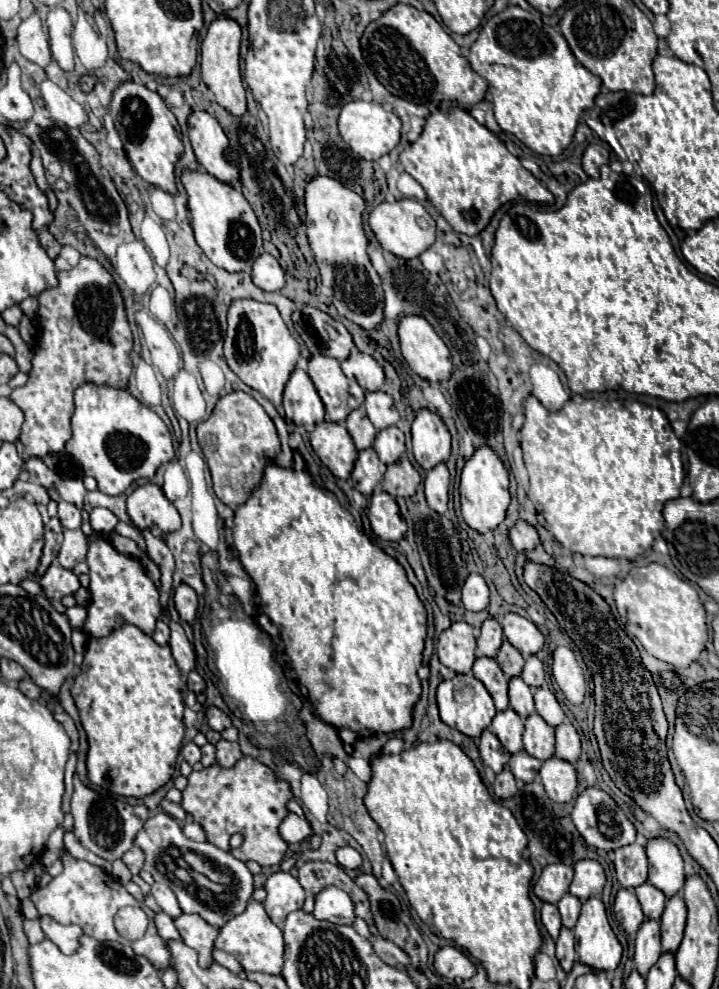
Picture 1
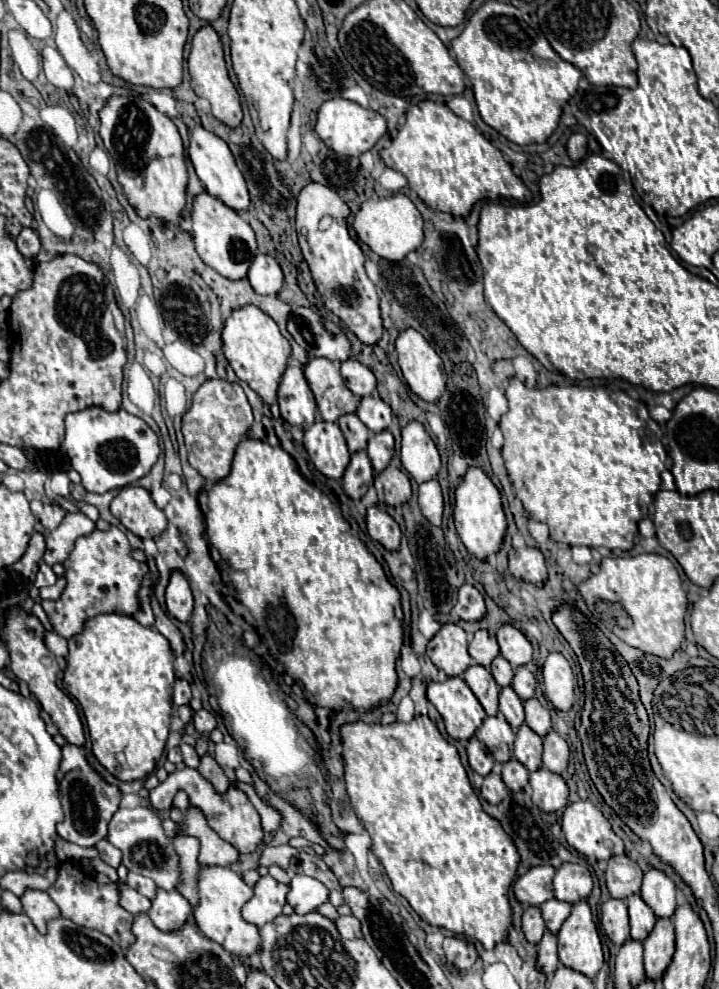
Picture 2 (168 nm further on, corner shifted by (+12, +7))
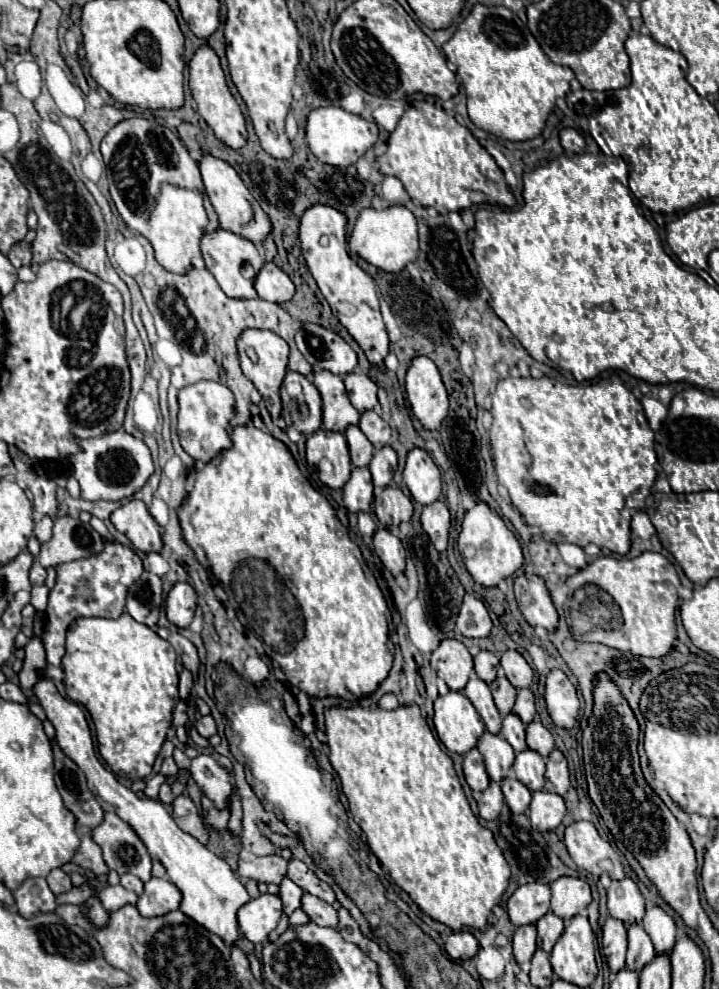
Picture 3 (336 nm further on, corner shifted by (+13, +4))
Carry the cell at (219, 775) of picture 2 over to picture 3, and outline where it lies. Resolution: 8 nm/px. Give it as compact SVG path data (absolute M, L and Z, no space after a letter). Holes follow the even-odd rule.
M207 797L201 799L201 815L203 815L203 821L205 821L207 827L213 827L217 831L225 831L227 829L227 821L229 821L227 809L225 811L215 809L213 803Z

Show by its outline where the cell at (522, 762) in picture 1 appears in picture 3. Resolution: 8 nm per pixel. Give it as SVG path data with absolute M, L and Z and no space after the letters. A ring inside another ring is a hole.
M507 777L501 783L501 791L505 795L505 803L511 809L511 813L527 813L531 803L531 791L523 783L519 783L513 777Z

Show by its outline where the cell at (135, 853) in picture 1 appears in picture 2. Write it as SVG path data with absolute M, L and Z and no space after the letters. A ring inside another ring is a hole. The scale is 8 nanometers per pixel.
M100 840L100 842L96 844L96 848L98 848L98 852L100 852L102 862L106 862L106 864L112 866L112 868L118 868L118 866L120 866L122 854L120 854L120 850L118 850L116 846L112 846L108 840Z

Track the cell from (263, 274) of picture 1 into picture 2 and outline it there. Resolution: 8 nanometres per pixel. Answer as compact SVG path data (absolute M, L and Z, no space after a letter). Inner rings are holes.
M258 254L248 270L248 282L258 294L278 294L284 284L284 276L272 256Z

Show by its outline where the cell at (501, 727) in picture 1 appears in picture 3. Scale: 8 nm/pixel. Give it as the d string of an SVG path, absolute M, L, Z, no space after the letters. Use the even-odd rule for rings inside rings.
M485 731L477 749L483 753L483 759L487 765L487 775L491 777L491 781L501 783L505 777L511 775L511 765L513 765L515 753L505 739Z

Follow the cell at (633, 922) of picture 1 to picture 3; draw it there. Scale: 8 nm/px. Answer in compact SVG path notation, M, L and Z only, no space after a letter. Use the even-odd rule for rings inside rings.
M609 917L603 927L603 955L607 959L609 971L619 973L619 969L625 969L625 951L627 951L627 927Z

